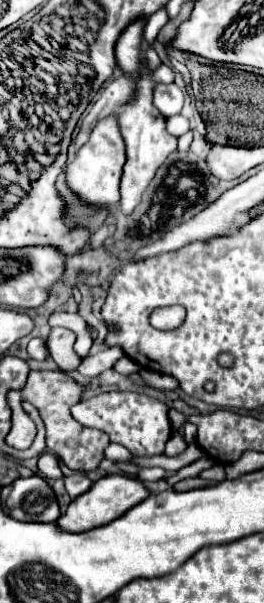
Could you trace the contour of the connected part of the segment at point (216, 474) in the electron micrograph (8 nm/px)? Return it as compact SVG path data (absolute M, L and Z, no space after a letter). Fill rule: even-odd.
M213 464L209 470L203 470L199 476L207 478L207 480L219 480L221 482L221 480L225 480L225 470L221 464Z

